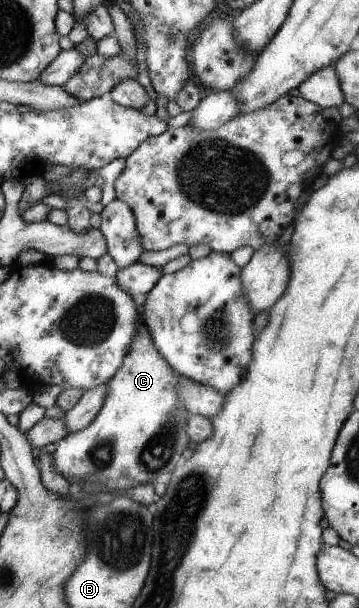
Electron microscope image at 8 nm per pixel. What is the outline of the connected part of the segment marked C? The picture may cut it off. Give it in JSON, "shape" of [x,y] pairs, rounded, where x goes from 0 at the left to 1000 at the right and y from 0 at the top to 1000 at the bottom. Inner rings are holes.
{"shape":[[[390,518],[390,535],[379,536],[370,544],[359,572],[354,574],[351,584],[340,589],[337,599],[318,612],[318,617],[290,632],[295,635],[290,660],[284,660],[284,666],[267,678],[262,689],[248,692],[248,697],[240,699],[234,706],[217,707],[214,711],[189,711],[153,729],[156,735],[148,745],[142,745],[150,771],[156,771],[178,788],[217,788],[217,791],[270,793],[279,798],[290,796],[301,804],[312,803],[340,808],[340,804],[351,806],[390,796],[429,794],[435,781],[446,781],[446,778],[476,778],[487,766],[501,762],[501,747],[521,737],[521,729],[529,725],[518,709],[521,689],[529,681],[510,668],[507,658],[493,651],[493,643],[487,641],[493,637],[493,620],[487,618],[487,612],[482,612],[482,607],[462,597],[462,592],[429,571],[415,544],[401,538],[401,535],[396,535],[393,525],[396,521]]]}

